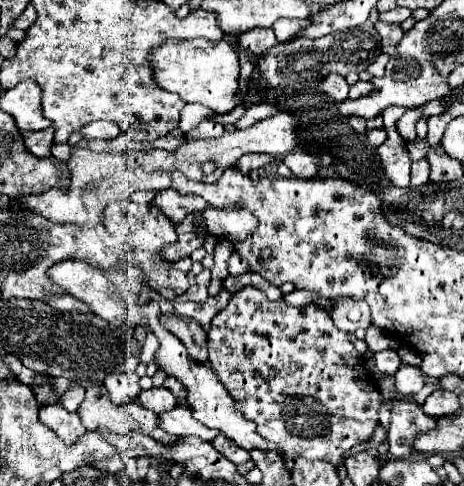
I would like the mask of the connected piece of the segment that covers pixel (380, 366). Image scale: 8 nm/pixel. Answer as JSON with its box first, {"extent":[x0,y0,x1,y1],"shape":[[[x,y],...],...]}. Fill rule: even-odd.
{"extent":[375,350,401,376],"shape":[[[383,350],[383,352],[377,352],[375,354],[375,366],[381,374],[389,374],[393,376],[397,372],[397,368],[401,366],[401,360],[399,360],[399,354],[395,350]]]}

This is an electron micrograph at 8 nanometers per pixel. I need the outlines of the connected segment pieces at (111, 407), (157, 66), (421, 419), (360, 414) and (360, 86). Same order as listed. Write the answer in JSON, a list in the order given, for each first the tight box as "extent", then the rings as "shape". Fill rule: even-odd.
[{"extent":[79,384,177,444],"shape":[[[103,384],[99,386],[89,386],[87,388],[87,394],[85,394],[85,400],[81,402],[79,406],[79,414],[81,414],[81,420],[83,420],[83,426],[87,430],[95,430],[99,426],[103,428],[109,428],[111,432],[117,432],[117,434],[127,434],[127,432],[141,432],[141,434],[147,434],[151,438],[155,438],[157,442],[161,444],[173,444],[177,442],[177,438],[173,438],[171,434],[167,434],[161,426],[159,426],[159,416],[147,408],[143,408],[141,404],[137,402],[129,402],[129,404],[123,404],[123,406],[117,406],[109,400],[109,394],[107,394],[107,388]]]},{"extent":[153,38,243,114],"shape":[[[203,38],[197,40],[183,40],[183,42],[165,42],[157,46],[153,52],[153,72],[155,82],[169,90],[179,94],[185,102],[199,102],[207,108],[211,108],[217,114],[229,114],[235,106],[243,104],[243,96],[239,96],[239,58],[235,48],[221,40],[221,42],[209,42]]]},{"extent":[389,398,437,460],"shape":[[[401,398],[391,408],[391,426],[389,426],[389,452],[395,458],[417,460],[423,458],[423,452],[413,448],[413,440],[419,432],[437,428],[435,418],[423,412],[423,408],[409,398]]]},{"extent":[207,286,381,468],"shape":[[[245,286],[239,292],[233,294],[233,298],[229,300],[229,304],[213,318],[211,328],[207,332],[207,344],[209,344],[209,368],[217,374],[217,378],[221,380],[221,384],[227,388],[227,392],[231,394],[235,408],[251,422],[257,424],[257,434],[263,436],[267,442],[275,444],[275,448],[279,450],[279,454],[285,460],[297,460],[297,458],[305,458],[305,460],[325,460],[329,464],[333,464],[335,468],[339,466],[341,456],[345,456],[347,450],[351,450],[353,446],[365,442],[373,432],[375,426],[379,424],[379,406],[381,406],[381,394],[375,386],[375,382],[367,376],[365,368],[363,368],[363,358],[361,354],[355,350],[355,346],[349,342],[347,332],[339,330],[333,320],[317,306],[305,306],[305,308],[289,306],[285,304],[285,300],[269,300],[261,290],[253,288],[253,286]]]},{"extent":[349,80,375,98],"shape":[[[359,80],[355,86],[351,86],[349,98],[361,98],[361,96],[367,96],[367,94],[371,94],[373,90],[375,90],[375,86],[373,86],[373,84]]]}]

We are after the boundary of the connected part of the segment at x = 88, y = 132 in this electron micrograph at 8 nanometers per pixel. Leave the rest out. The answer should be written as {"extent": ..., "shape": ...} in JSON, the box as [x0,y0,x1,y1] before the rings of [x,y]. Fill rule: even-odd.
{"extent":[81,122,119,140],"shape":[[[93,122],[81,130],[85,140],[113,140],[119,136],[119,128],[111,122]]]}

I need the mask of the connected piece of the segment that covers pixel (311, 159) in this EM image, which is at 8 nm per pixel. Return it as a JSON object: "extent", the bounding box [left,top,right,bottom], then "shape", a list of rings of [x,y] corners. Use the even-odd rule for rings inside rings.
{"extent":[283,152,319,178],"shape":[[[293,152],[283,158],[283,164],[297,176],[297,178],[313,178],[319,172],[319,160],[313,154]]]}

